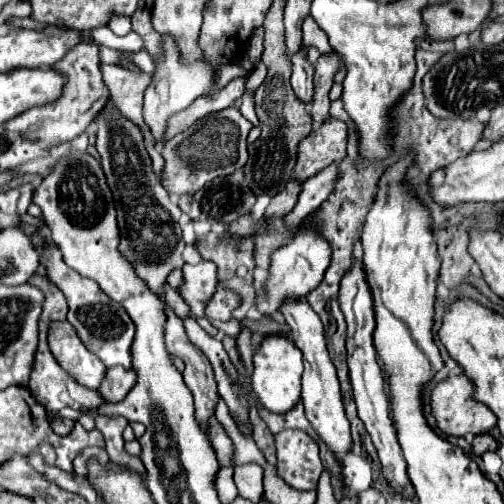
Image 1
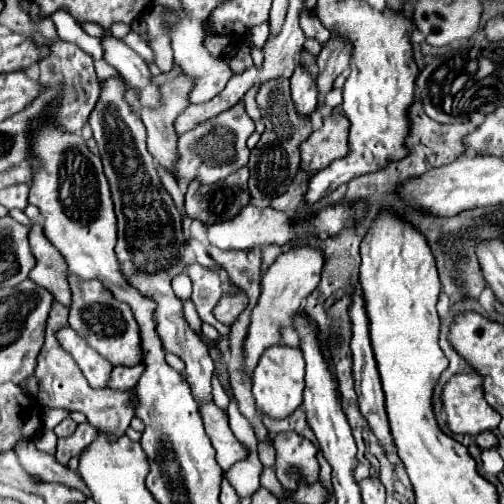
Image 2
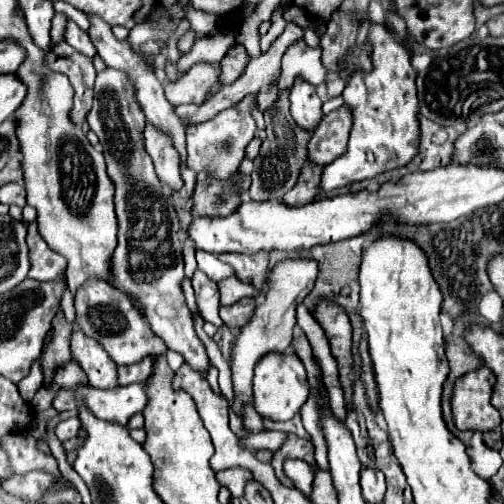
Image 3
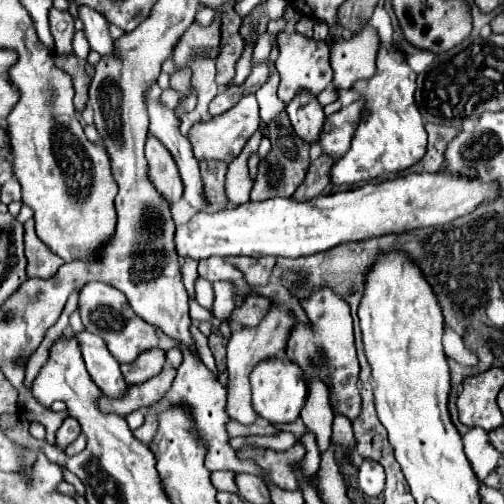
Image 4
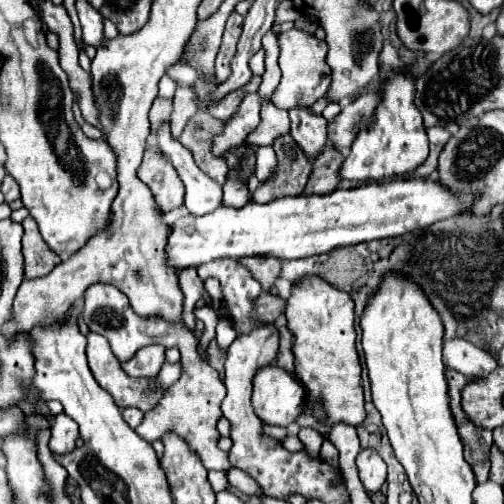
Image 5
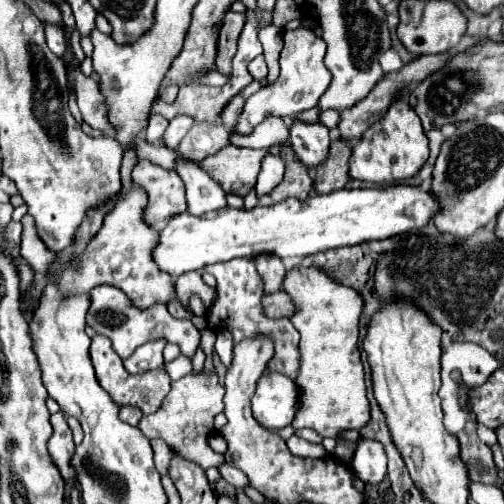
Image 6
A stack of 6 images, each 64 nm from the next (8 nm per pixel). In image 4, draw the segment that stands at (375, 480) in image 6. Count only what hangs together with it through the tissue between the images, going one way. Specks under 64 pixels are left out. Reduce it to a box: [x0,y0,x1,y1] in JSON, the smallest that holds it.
[358,460,386,498]

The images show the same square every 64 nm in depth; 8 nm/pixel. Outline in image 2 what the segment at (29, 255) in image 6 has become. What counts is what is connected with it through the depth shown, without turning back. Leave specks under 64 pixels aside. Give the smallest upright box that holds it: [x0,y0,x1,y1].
[30,223,70,308]

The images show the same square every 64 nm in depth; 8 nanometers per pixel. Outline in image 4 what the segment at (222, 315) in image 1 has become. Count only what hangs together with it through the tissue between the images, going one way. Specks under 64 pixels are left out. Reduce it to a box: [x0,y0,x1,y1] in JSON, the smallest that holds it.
[228,294,270,326]

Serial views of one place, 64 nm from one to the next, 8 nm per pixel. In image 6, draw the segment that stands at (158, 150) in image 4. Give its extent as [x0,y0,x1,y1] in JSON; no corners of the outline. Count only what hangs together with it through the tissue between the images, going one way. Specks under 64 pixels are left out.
[131,160,186,224]

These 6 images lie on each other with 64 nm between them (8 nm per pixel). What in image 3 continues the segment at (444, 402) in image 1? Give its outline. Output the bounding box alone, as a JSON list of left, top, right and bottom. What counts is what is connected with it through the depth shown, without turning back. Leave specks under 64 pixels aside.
[452,368,500,432]

